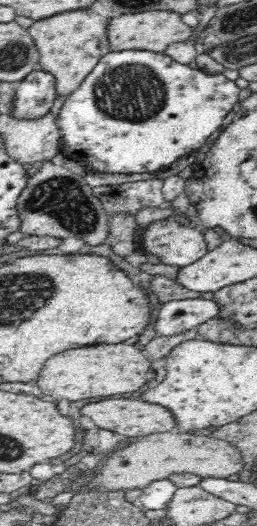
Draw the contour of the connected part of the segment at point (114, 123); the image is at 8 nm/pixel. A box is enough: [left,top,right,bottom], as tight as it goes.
[56,50,240,174]

